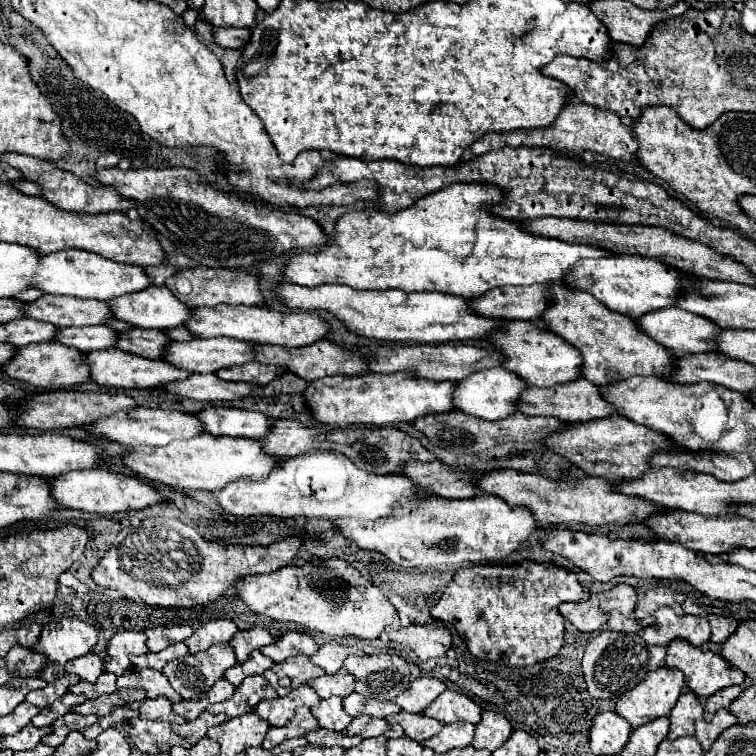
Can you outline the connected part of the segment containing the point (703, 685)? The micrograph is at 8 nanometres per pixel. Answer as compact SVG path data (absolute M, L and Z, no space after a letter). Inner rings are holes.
M675 639L667 645L665 667L679 669L685 675L685 683L695 697L709 697L723 687L741 685L745 681L743 671L731 667L721 655L691 647L683 639Z

